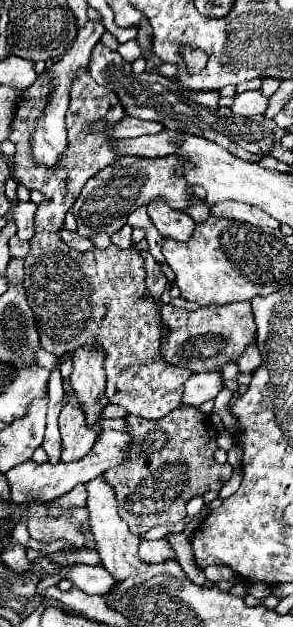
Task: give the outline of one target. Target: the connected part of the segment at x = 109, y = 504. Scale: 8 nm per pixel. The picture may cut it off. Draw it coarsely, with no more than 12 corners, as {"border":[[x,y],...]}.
{"border":[[102,478],[86,484],[92,534],[104,568],[120,582],[156,574],[188,578],[176,560],[144,564],[138,536],[118,516],[116,494]]}

